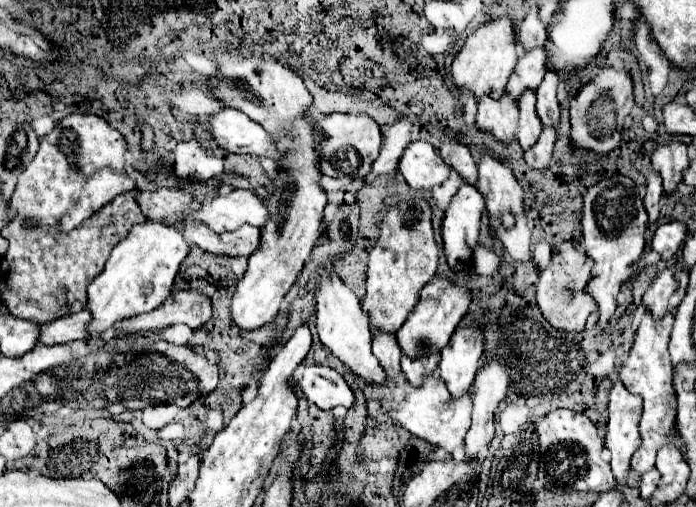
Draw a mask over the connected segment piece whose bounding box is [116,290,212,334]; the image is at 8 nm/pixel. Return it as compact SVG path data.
M180 290L174 294L174 298L166 300L156 310L128 318L116 328L124 330L126 334L146 332L146 330L156 330L156 328L160 330L178 322L188 324L190 328L200 328L202 324L210 320L210 316L212 316L212 304L208 296L196 290Z

